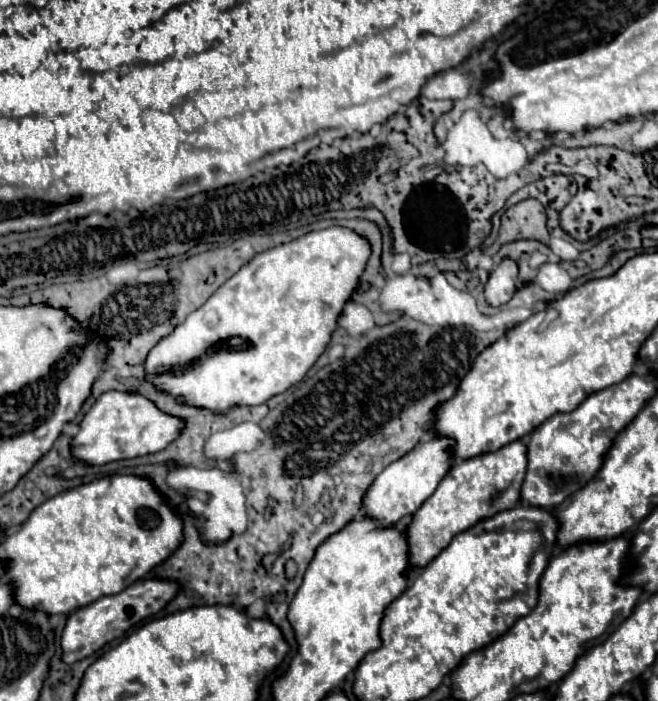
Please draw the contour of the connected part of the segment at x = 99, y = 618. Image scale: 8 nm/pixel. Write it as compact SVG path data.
M154 578L152 580L138 580L138 582L130 584L128 588L124 588L120 594L104 596L84 608L74 610L68 616L66 626L62 630L62 636L60 636L62 662L74 664L74 662L98 652L108 642L124 636L138 622L158 614L176 596L176 592L178 592L176 582L164 582L164 580L154 580Z

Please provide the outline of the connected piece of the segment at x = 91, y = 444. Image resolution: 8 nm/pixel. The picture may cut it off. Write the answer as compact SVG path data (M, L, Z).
M104 392L84 414L78 434L70 442L72 458L90 466L102 466L114 460L128 460L158 452L176 440L184 424L180 418L160 412L150 400L140 394Z

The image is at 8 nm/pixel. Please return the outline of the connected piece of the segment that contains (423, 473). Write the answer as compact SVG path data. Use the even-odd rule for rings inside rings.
M432 436L428 440L422 440L400 460L392 462L382 474L376 476L372 486L364 492L364 502L362 502L364 516L384 528L392 528L410 518L422 506L422 502L428 496L432 496L432 490L436 490L440 478L444 478L444 474L452 466L454 458L448 452L452 444L454 444L452 440Z

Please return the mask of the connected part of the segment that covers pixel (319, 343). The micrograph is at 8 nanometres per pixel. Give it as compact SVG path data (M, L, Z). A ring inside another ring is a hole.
M334 226L334 228L326 228L326 230L316 230L316 232L308 232L304 234L302 238L296 238L292 242L286 242L286 244L280 244L276 248L270 248L262 254L258 254L256 258L252 258L246 266L242 266L232 278L228 278L206 302L204 306L200 306L198 310L194 310L186 320L184 324L176 326L172 330L172 334L164 336L150 352L148 352L148 358L144 360L144 372L146 372L146 378L148 382L152 382L156 386L156 390L160 392L166 392L170 396L176 398L176 402L180 404L188 404L188 406L196 406L196 408L206 408L206 410L212 410L214 414L226 414L228 410L232 410L232 406L258 406L258 404L264 404L266 400L270 400L272 396L276 394L282 394L286 392L290 386L298 384L306 372L314 366L314 362L318 360L318 356L324 352L326 344L330 342L330 336L332 332L336 330L336 320L344 308L344 304L348 302L352 290L356 288L364 268L366 268L366 262L368 262L368 256L370 256L370 244L358 236L356 232L348 230L348 228L340 228L340 226Z

